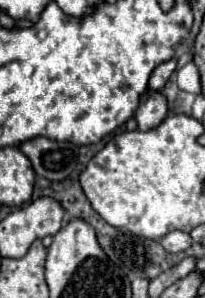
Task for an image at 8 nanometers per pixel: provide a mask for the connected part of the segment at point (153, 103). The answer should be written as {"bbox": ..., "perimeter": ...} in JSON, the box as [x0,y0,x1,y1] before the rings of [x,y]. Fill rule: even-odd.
{"bbox":[135,90,169,130],"perimeter":[[[147,90],[145,100],[139,104],[139,108],[135,112],[135,120],[139,124],[139,130],[151,130],[151,128],[159,126],[165,120],[167,112],[169,112],[167,98],[161,92]]]}

